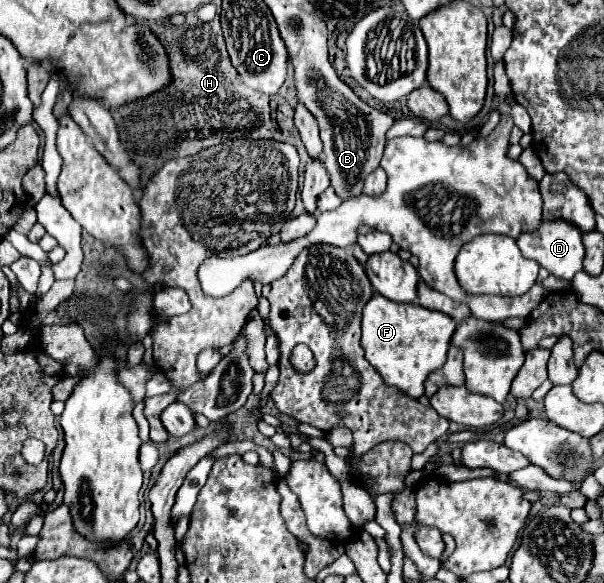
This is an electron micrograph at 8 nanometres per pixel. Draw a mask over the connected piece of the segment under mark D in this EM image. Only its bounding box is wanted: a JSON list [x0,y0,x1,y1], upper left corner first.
[516,219,584,281]

